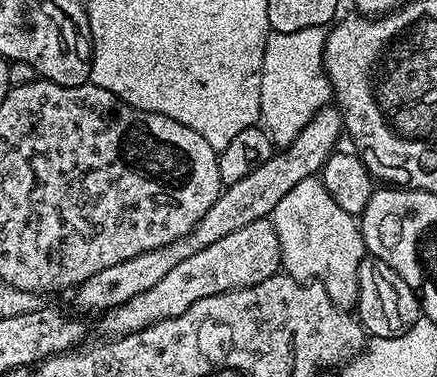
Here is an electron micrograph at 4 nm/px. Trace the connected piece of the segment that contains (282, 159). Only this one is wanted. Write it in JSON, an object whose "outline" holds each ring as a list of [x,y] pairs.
{"outline":[[[326,106],[315,114],[298,134],[293,144],[272,153],[271,158],[251,170],[250,174],[242,177],[236,184],[228,186],[219,195],[217,201],[209,208],[205,216],[186,236],[174,241],[171,245],[163,245],[161,248],[151,249],[149,252],[135,256],[132,260],[122,261],[121,264],[113,264],[110,268],[103,268],[101,272],[94,273],[89,280],[82,282],[76,289],[75,306],[78,313],[96,312],[102,314],[112,310],[119,304],[131,300],[139,291],[145,291],[157,284],[162,276],[170,271],[176,264],[193,256],[203,248],[215,244],[224,236],[229,236],[238,228],[247,227],[251,223],[266,219],[282,197],[288,194],[294,185],[301,180],[316,177],[327,162],[330,154],[336,149],[336,142],[344,133],[343,116],[338,107]]]}

